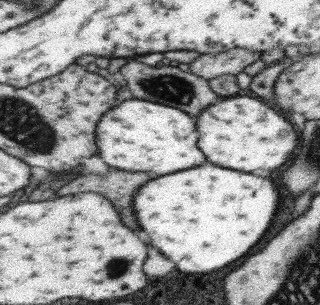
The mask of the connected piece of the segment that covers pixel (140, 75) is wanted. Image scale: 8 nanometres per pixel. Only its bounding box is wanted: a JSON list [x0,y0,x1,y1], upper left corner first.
[119,59,223,116]

